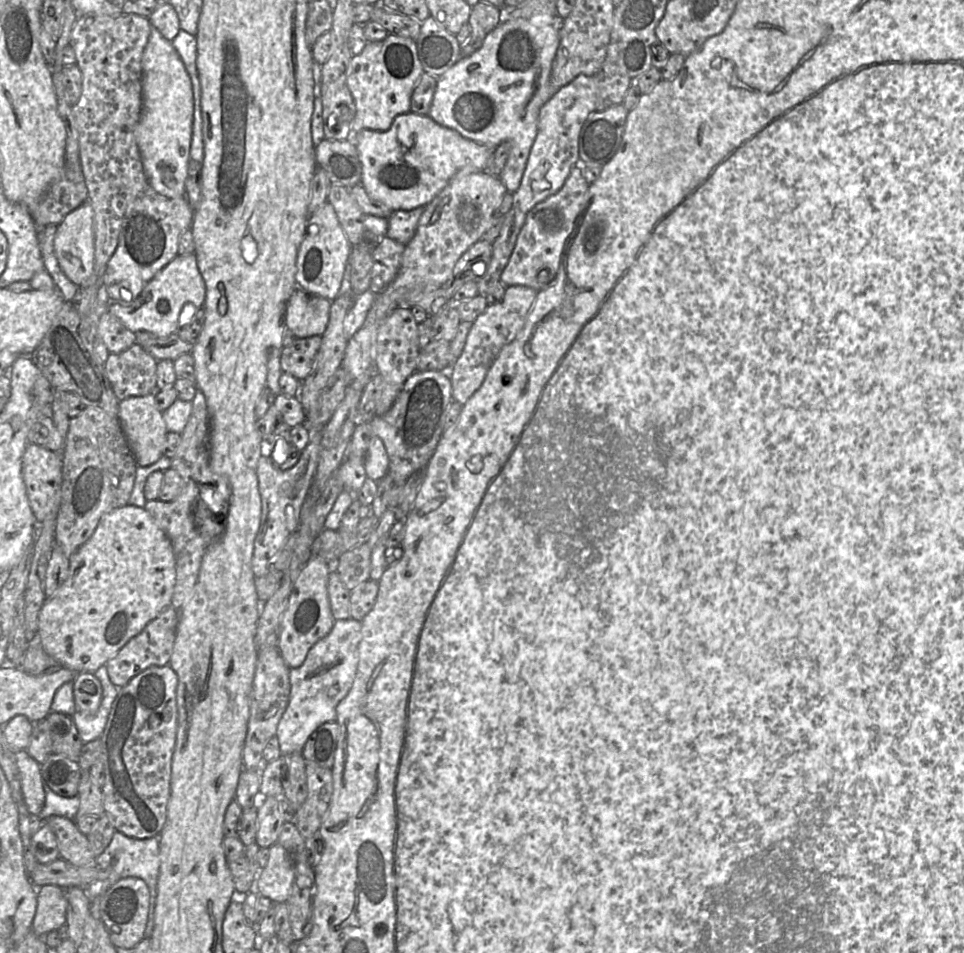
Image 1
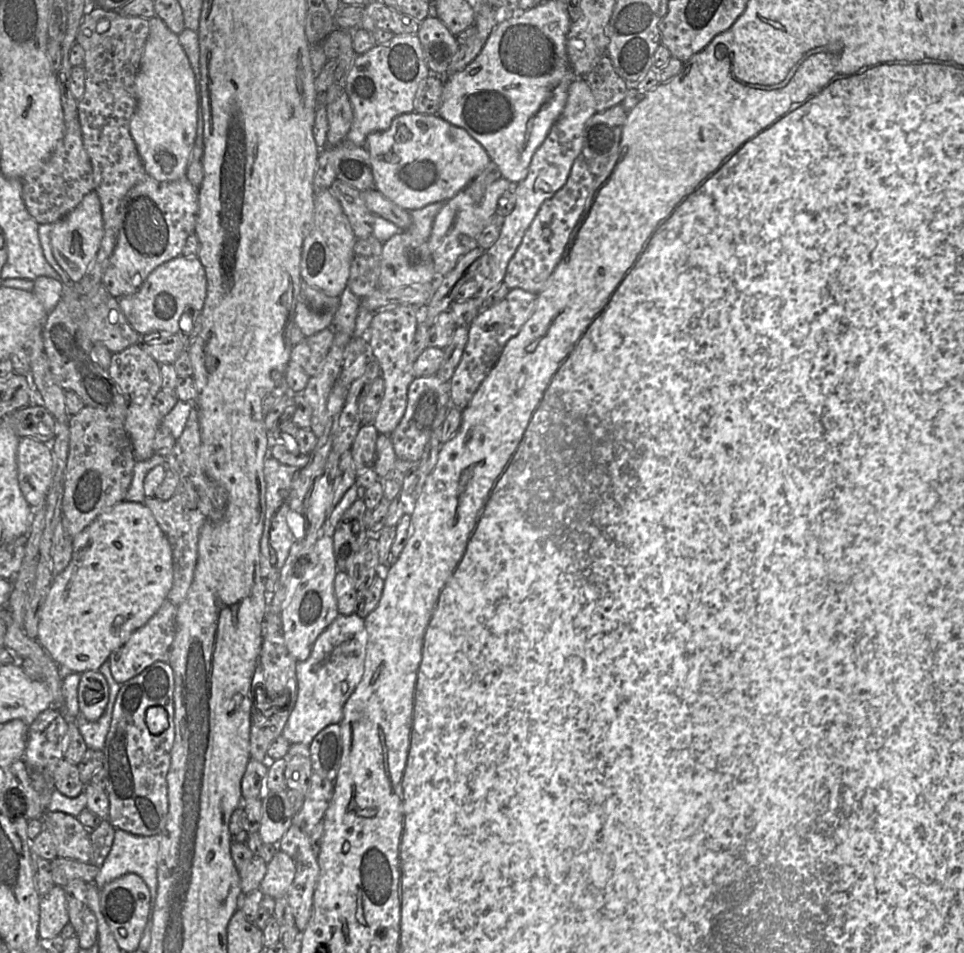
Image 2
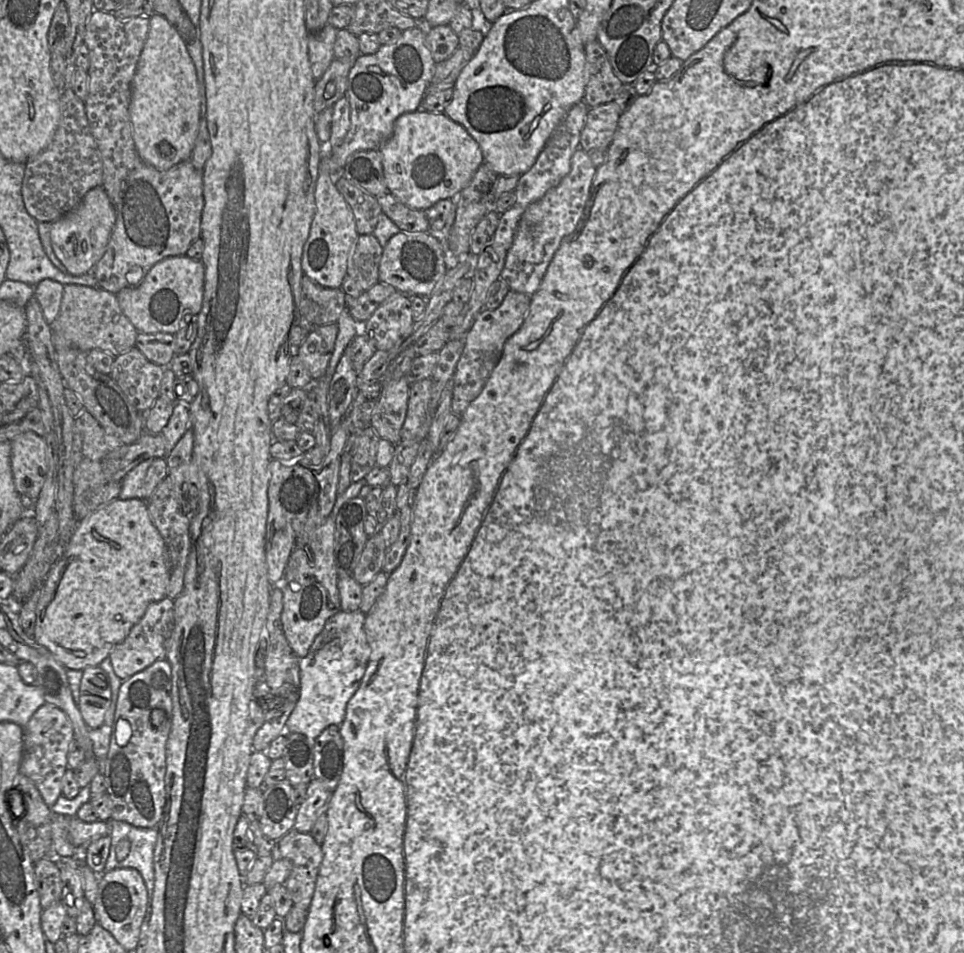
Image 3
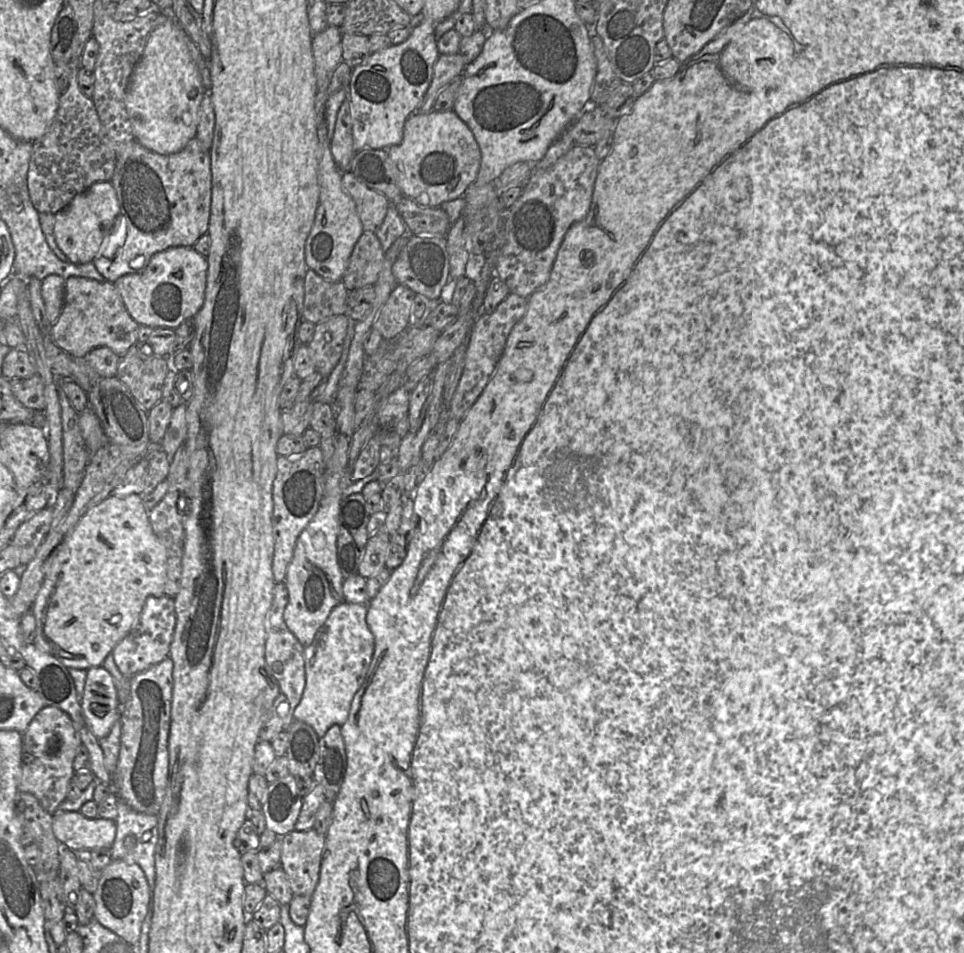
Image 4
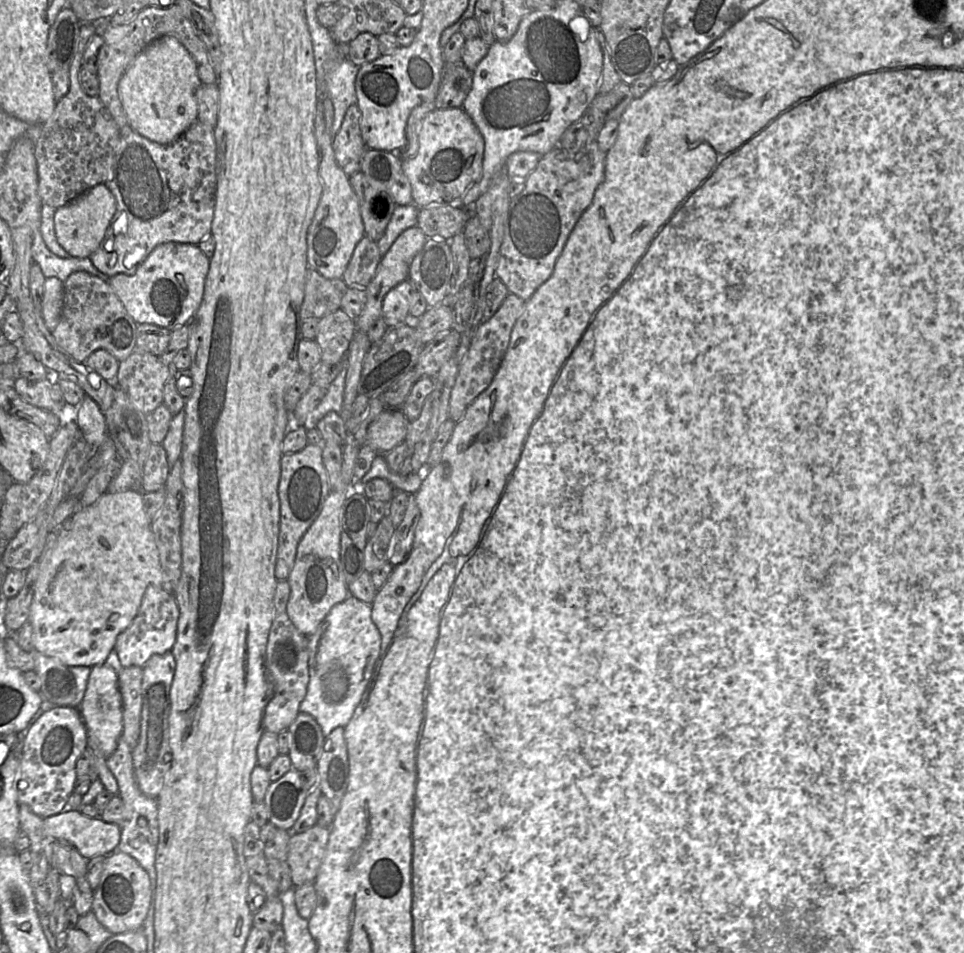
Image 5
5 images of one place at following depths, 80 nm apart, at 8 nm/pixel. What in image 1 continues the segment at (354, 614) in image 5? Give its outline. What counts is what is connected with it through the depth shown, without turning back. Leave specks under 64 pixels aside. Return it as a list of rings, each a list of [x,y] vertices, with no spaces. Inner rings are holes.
[[[352,618],[335,620],[329,634],[310,649],[304,663],[298,668],[290,669],[290,699],[276,731],[282,755],[301,753],[310,735],[320,725],[336,721],[337,706],[347,696],[356,676],[361,628],[362,623]]]

